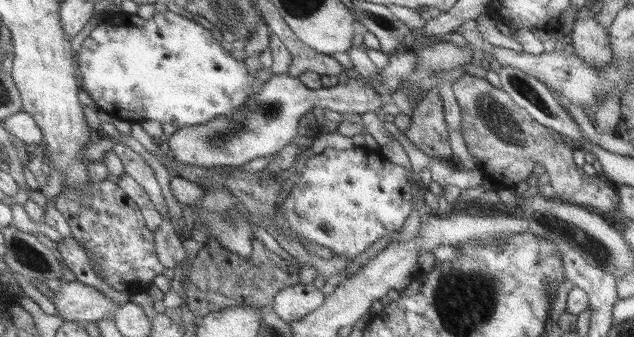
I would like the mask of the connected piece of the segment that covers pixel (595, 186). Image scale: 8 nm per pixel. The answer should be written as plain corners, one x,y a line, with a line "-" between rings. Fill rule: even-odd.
462,74
452,84
456,102
461,110
459,131
475,168
497,187
512,188
530,176
536,164
542,166
548,183
554,190
554,199
589,209
603,217
612,216
618,207
616,186
595,175
586,175
572,161
572,149
565,143
555,142
548,129
532,120
518,108
502,90
490,85
486,79

